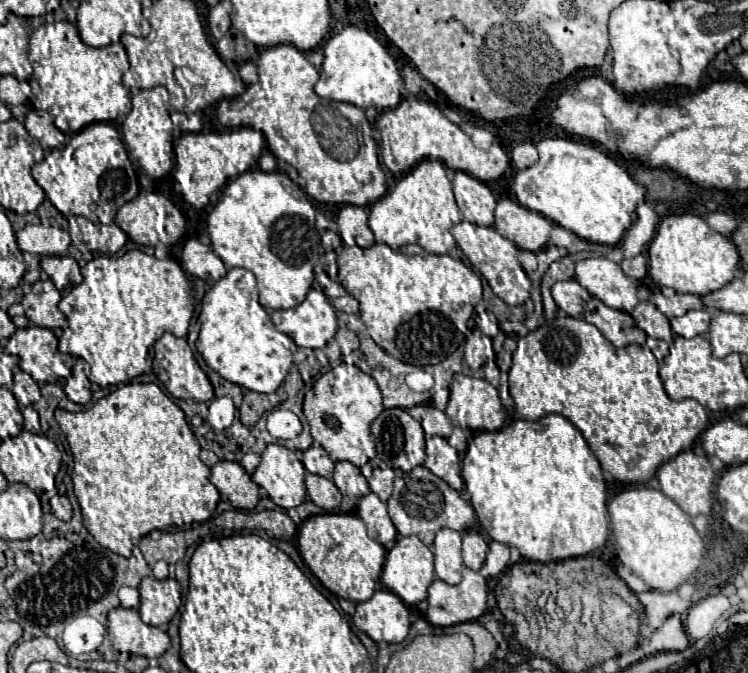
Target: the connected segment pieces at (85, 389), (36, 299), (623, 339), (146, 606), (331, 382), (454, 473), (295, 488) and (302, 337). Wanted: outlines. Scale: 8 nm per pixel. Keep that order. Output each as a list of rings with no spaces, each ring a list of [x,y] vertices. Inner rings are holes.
[[[82,358],[77,359],[70,377],[66,379],[64,392],[73,402],[84,405],[92,397],[91,382],[85,373],[85,361]]]
[[[36,281],[20,301],[26,311],[30,323],[46,329],[64,329],[66,317],[58,309],[60,291],[54,287],[52,281]]]
[[[592,297],[584,309],[584,317],[588,323],[596,325],[600,333],[614,345],[614,347],[626,347],[626,345],[644,345],[646,333],[636,327],[630,313],[616,311],[606,307],[600,299]]]
[[[154,577],[142,579],[140,587],[140,617],[144,623],[160,627],[166,625],[176,613],[182,603],[180,599],[180,585],[176,579],[158,581]]]
[[[340,363],[324,373],[304,397],[304,415],[310,423],[310,433],[322,445],[332,461],[350,461],[356,467],[366,465],[374,455],[374,439],[370,423],[382,413],[382,395],[376,381],[362,373],[356,365]]]
[[[430,437],[426,441],[426,469],[432,471],[436,477],[444,479],[452,489],[462,491],[464,481],[462,481],[462,473],[460,473],[460,457],[456,453],[456,449],[452,449],[448,445],[448,441],[444,437]]]
[[[268,445],[266,451],[262,453],[260,465],[252,473],[252,481],[258,483],[262,489],[266,489],[266,493],[270,495],[270,499],[278,507],[292,509],[292,507],[298,507],[306,499],[304,475],[306,475],[306,469],[304,469],[302,461],[298,459],[298,455],[294,451],[290,451],[290,449],[282,447],[282,445]]]
[[[312,289],[298,307],[286,309],[286,311],[274,311],[272,321],[274,321],[276,329],[280,333],[286,333],[288,337],[292,337],[298,347],[322,349],[336,335],[336,311],[330,305],[328,297],[316,289]]]

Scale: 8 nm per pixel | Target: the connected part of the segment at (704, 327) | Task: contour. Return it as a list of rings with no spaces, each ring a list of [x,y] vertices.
[[[690,311],[682,317],[674,317],[672,321],[674,333],[690,339],[696,335],[704,335],[710,327],[710,313],[708,311]]]

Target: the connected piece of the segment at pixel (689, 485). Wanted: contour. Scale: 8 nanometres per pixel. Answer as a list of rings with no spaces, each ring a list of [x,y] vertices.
[[[682,451],[674,459],[666,461],[658,469],[660,489],[666,497],[670,497],[686,515],[708,515],[712,511],[712,487],[714,487],[714,471],[712,463],[706,455],[696,455],[694,451]]]

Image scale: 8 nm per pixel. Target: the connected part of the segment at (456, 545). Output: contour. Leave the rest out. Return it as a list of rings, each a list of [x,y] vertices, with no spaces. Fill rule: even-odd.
[[[440,529],[432,545],[436,577],[448,585],[462,581],[462,537],[454,529]]]

